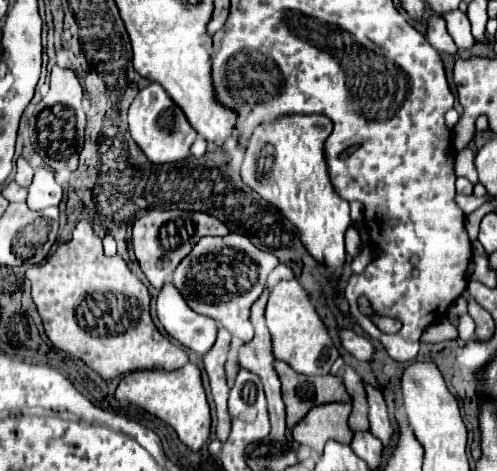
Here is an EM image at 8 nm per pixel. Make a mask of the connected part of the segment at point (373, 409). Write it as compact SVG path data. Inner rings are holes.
M367 385L367 399L369 399L369 423L373 435L385 445L393 445L393 425L387 413L387 403L383 399L383 393L371 385Z

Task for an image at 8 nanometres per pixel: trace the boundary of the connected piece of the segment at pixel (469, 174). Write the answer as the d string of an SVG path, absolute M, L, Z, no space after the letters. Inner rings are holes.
M467 147L455 155L455 175L465 177L471 183L477 183L477 169L475 169L475 153Z

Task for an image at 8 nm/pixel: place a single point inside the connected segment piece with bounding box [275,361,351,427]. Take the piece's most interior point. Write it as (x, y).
(301, 392)

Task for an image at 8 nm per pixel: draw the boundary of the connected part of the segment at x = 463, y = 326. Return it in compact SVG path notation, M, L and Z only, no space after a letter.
M463 315L463 317L459 319L459 339L465 341L465 343L471 341L473 331L475 331L475 323L473 323L473 319L471 319L469 315Z

